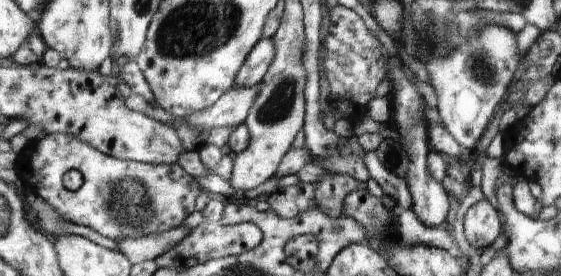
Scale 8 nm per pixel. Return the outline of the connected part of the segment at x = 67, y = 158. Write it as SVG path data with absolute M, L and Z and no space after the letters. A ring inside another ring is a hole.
M55 132L42 139L30 142L26 147L26 167L19 170L20 179L30 192L36 193L52 206L65 221L85 225L104 237L116 242L126 238L142 238L143 234L157 234L182 224L186 215L194 211L194 201L200 193L200 185L183 168L176 164L149 164L134 160L119 160L104 155L94 146L76 139L73 135ZM68 171L80 171L83 175L81 188L73 192L64 186L64 175Z

